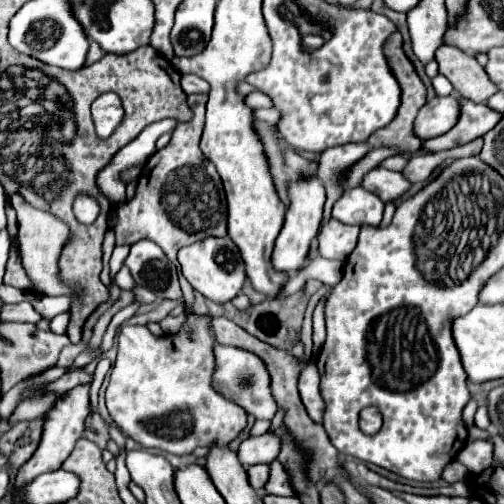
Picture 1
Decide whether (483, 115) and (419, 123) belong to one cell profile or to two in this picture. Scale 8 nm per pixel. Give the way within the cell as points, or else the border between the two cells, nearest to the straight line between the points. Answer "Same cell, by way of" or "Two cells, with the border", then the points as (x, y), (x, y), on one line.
Two cells, with the border (423, 143), (426, 140), (430, 140), (430, 138), (445, 134), (456, 125), (459, 118), (458, 97)

